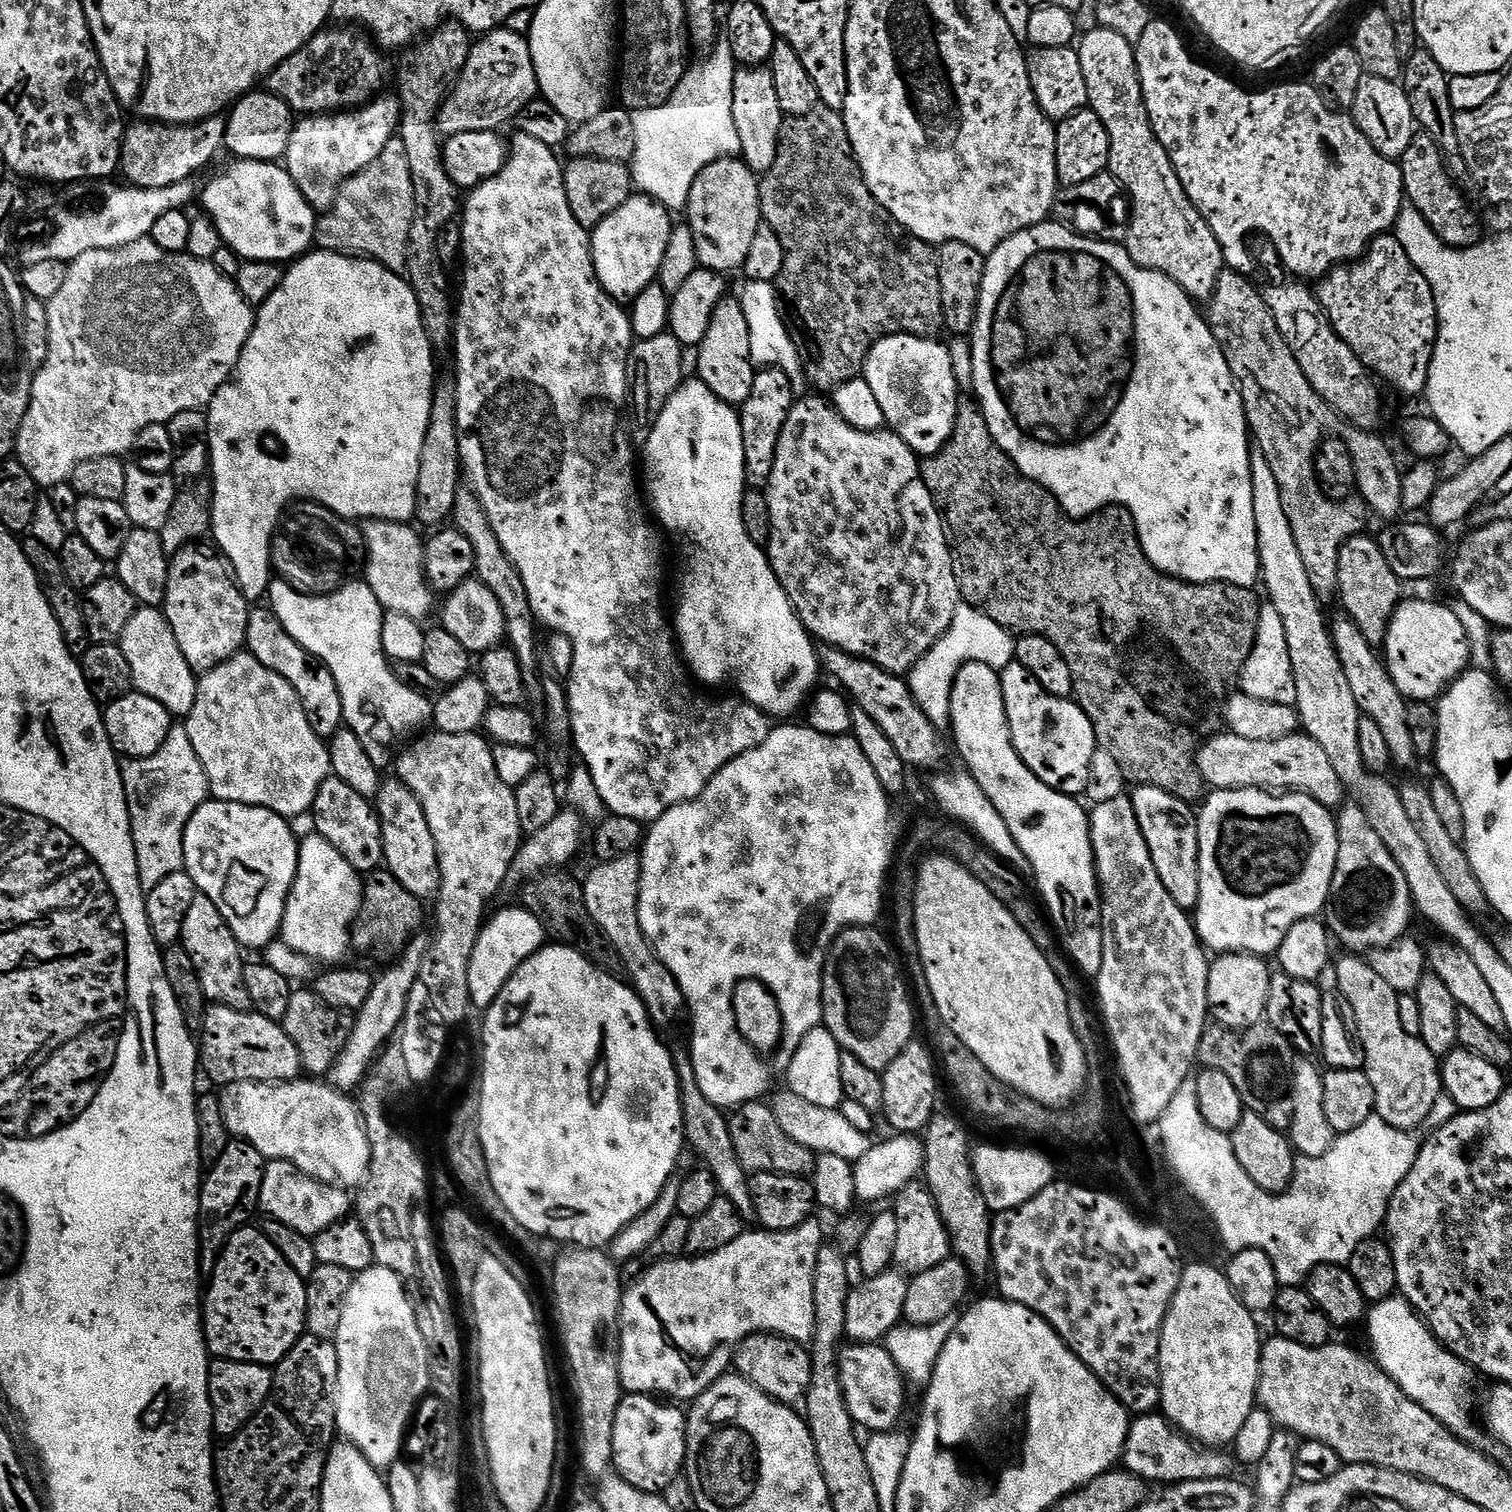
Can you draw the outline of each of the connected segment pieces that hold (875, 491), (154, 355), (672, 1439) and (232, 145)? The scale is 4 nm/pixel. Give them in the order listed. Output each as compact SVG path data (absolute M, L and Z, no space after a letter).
M805 395L800 398L805 400L797 399L793 403L791 410L788 411L786 426L782 426L782 434L778 438L778 450L774 454L774 470L770 470L770 482L766 489L772 527L766 545L768 561L778 582L786 590L800 621L821 645L836 648L840 652L849 652L860 660L868 660L882 670L903 677L911 672L912 667L947 634L948 627L954 622L954 614L962 603L960 587L956 581L954 552L950 547L945 520L930 490L920 479L921 461L901 436L897 436L891 430L860 432L846 423L837 414L835 407L829 401L828 404L824 401L827 399L823 395L812 395L816 396Z
M153 240L130 242L130 246L111 248L110 250L90 250L77 260L68 264L66 282L62 282L62 290L47 301L48 306L48 353L46 362L33 375L32 397L26 410L26 418L18 430L16 439L15 459L20 461L26 470L30 470L30 478L41 489L47 490L55 484L60 484L71 477L72 471L82 462L90 462L90 458L106 458L107 456L123 457L131 453L134 438L146 426L151 424L167 424L174 414L182 414L182 410L204 410L211 404L214 394L232 376L238 358L246 346L256 325L256 312L253 305L242 298L235 279L224 276L211 260L196 260L182 252L167 252L162 250Z
M628 1394L621 1399L614 1414L612 1468L615 1475L643 1492L667 1493L667 1488L679 1476L681 1479L685 1471L688 1422L683 1411L671 1406L676 1407L648 1394Z
M253 90L241 96L227 113L223 147L229 148L240 160L276 162L288 148L293 127L294 113L286 101L267 90Z

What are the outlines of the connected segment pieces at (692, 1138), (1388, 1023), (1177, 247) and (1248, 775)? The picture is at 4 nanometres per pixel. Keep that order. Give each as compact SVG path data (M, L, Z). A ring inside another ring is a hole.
M673 1045L670 1050L675 1072L678 1074L680 1086L680 1101L683 1104L684 1138L689 1149L700 1155L699 1163L714 1174L716 1184L720 1187L722 1195L734 1202L745 1222L756 1220L754 1202L750 1198L749 1177L744 1171L742 1162L738 1162L738 1154L734 1154L734 1142L730 1142L730 1130L727 1117L716 1104L711 1103L698 1084L697 1075L694 1074L691 1049L687 1046Z
M1344 954L1340 961L1335 961L1336 984L1340 995L1354 1006L1354 1018L1358 1018L1358 1034L1362 1038L1364 1047L1363 1071L1370 1078L1370 1086L1374 1086L1374 1098L1376 1099L1375 1115L1381 1116L1384 1121L1396 1129L1404 1131L1416 1130L1419 1124L1423 1125L1428 1119L1434 1102L1442 1094L1442 1068L1438 1063L1438 1057L1430 1054L1420 1037L1406 1034L1402 1030L1402 1022L1398 1019L1398 993L1390 987L1382 977L1368 964L1367 959L1356 954Z
M1092 26L1088 33L1078 40L1078 51L1082 62L1082 78L1086 78L1087 107L1091 108L1098 118L1102 118L1102 126L1106 126L1106 134L1110 134L1110 158L1107 171L1111 172L1119 182L1121 189L1132 199L1132 225L1126 228L1126 247L1130 258L1140 268L1149 268L1161 272L1174 281L1182 290L1192 297L1193 301L1211 301L1216 291L1218 278L1226 270L1222 246L1218 246L1218 238L1210 230L1206 218L1190 202L1182 182L1178 182L1178 174L1170 162L1170 154L1158 142L1144 105L1142 86L1136 69L1136 50L1133 44L1126 42L1122 34L1114 34L1114 30L1106 30Z
M1297 734L1278 738L1278 742L1250 742L1250 738L1223 735L1214 740L1207 739L1197 757L1200 773L1213 789L1263 788L1276 794L1301 792L1330 810L1339 809L1345 803L1344 783L1334 771L1326 750L1322 750L1312 736Z

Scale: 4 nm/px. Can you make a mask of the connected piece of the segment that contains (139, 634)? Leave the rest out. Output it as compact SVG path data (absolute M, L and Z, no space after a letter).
M147 606L137 607L134 618L126 622L126 630L122 630L118 643L122 654L126 654L126 662L130 662L133 689L166 706L173 717L186 718L194 706L198 676L182 655L178 638L174 638L174 630L170 630L170 622L163 611Z

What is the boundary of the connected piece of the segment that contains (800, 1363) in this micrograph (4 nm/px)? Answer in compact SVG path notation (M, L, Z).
M758 1332L744 1337L736 1350L734 1368L758 1390L782 1404L796 1406L808 1394L812 1377L812 1358L809 1349L799 1340L788 1340L770 1332Z

